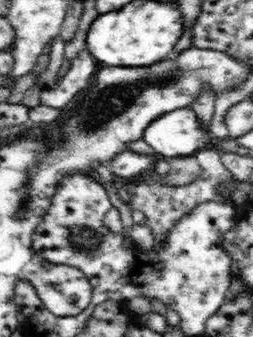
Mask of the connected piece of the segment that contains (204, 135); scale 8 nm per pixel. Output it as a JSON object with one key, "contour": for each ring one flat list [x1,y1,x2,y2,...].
{"contour":[[191,106,162,114,144,130,143,138,160,158,194,156,211,142,210,128,199,124]]}

